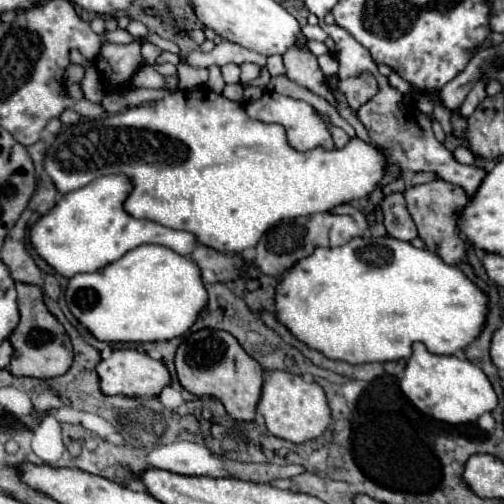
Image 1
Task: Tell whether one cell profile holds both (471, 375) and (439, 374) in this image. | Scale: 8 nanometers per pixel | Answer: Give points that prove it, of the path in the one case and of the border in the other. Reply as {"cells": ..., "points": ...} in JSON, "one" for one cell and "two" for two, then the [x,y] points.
{"cells":"one","points":[[455,379]]}

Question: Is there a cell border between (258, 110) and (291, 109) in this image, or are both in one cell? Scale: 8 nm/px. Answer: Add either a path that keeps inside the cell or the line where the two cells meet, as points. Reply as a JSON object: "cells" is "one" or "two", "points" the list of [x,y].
{"cells":"one","points":[[273,105]]}

